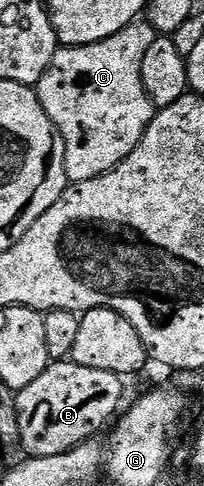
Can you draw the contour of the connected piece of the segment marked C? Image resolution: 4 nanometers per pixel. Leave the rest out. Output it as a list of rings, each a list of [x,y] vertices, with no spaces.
[[[139,18],[130,23],[124,30],[117,31],[111,38],[102,39],[98,43],[85,44],[82,47],[59,47],[58,53],[54,55],[52,62],[48,66],[48,70],[44,70],[44,74],[36,86],[38,101],[44,106],[48,118],[52,118],[52,122],[58,127],[58,134],[64,138],[64,146],[66,147],[66,178],[69,183],[88,182],[88,178],[100,178],[100,174],[108,174],[120,162],[124,162],[124,158],[128,158],[128,154],[132,154],[132,150],[136,150],[136,146],[142,140],[142,136],[145,134],[151,120],[153,120],[156,111],[154,104],[144,90],[144,78],[142,77],[144,54],[148,54],[149,47],[152,46],[156,39],[158,39],[158,35],[155,28],[144,18]]]

